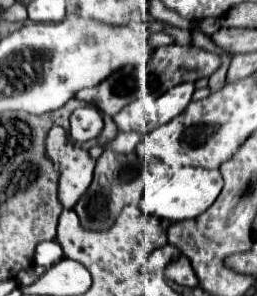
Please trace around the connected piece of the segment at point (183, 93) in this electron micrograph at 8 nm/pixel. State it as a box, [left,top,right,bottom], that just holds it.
[157,82,195,124]

